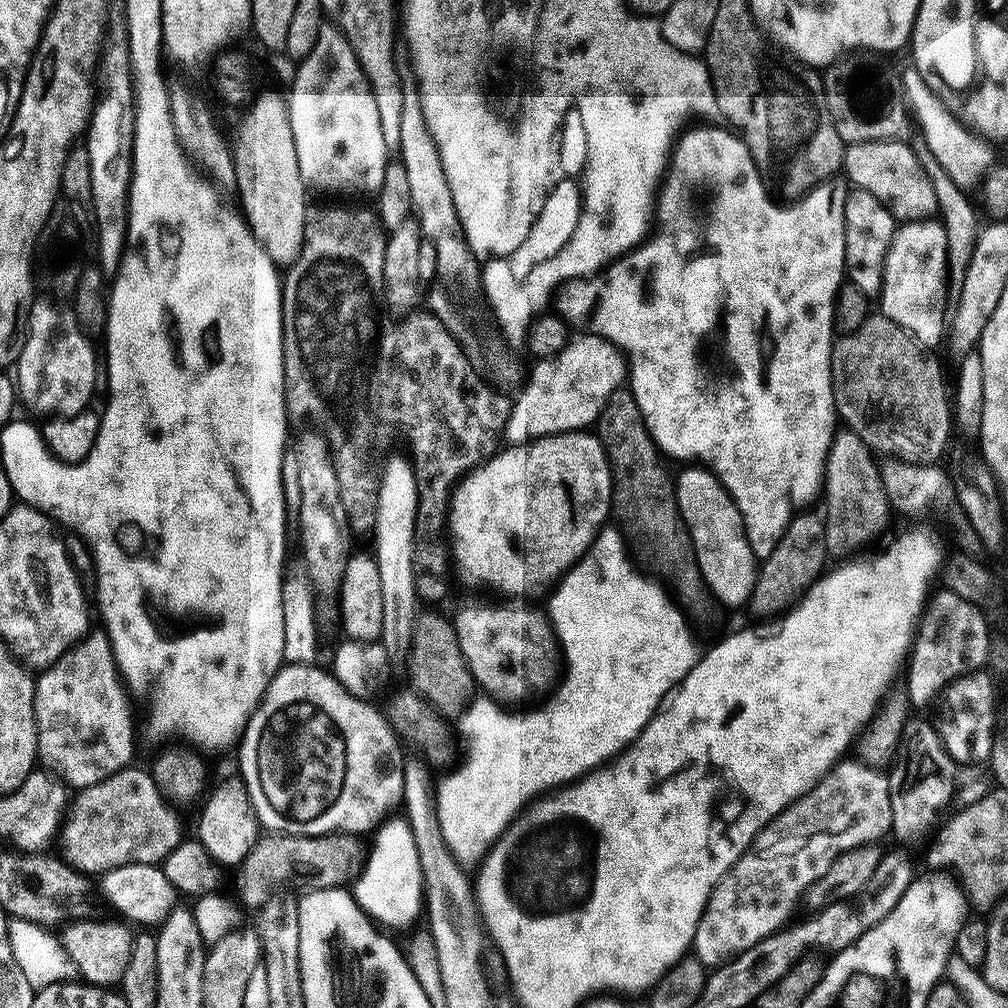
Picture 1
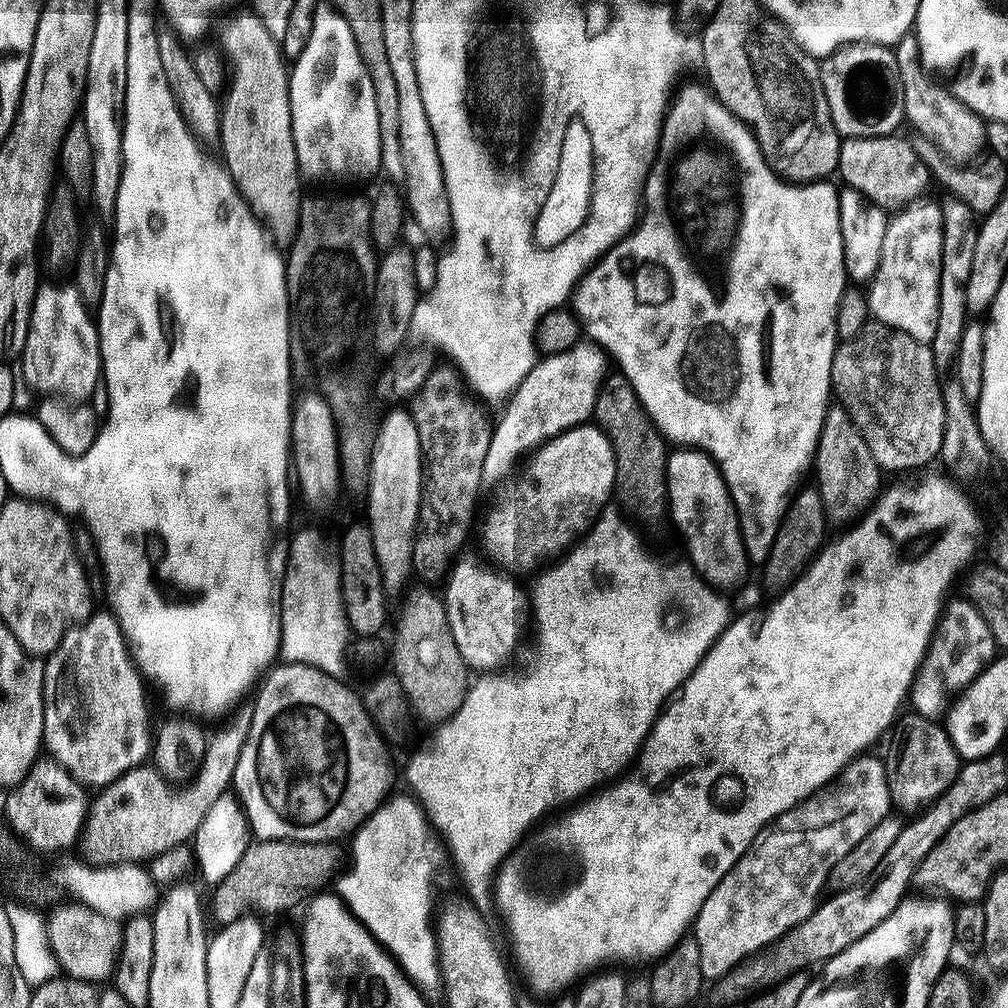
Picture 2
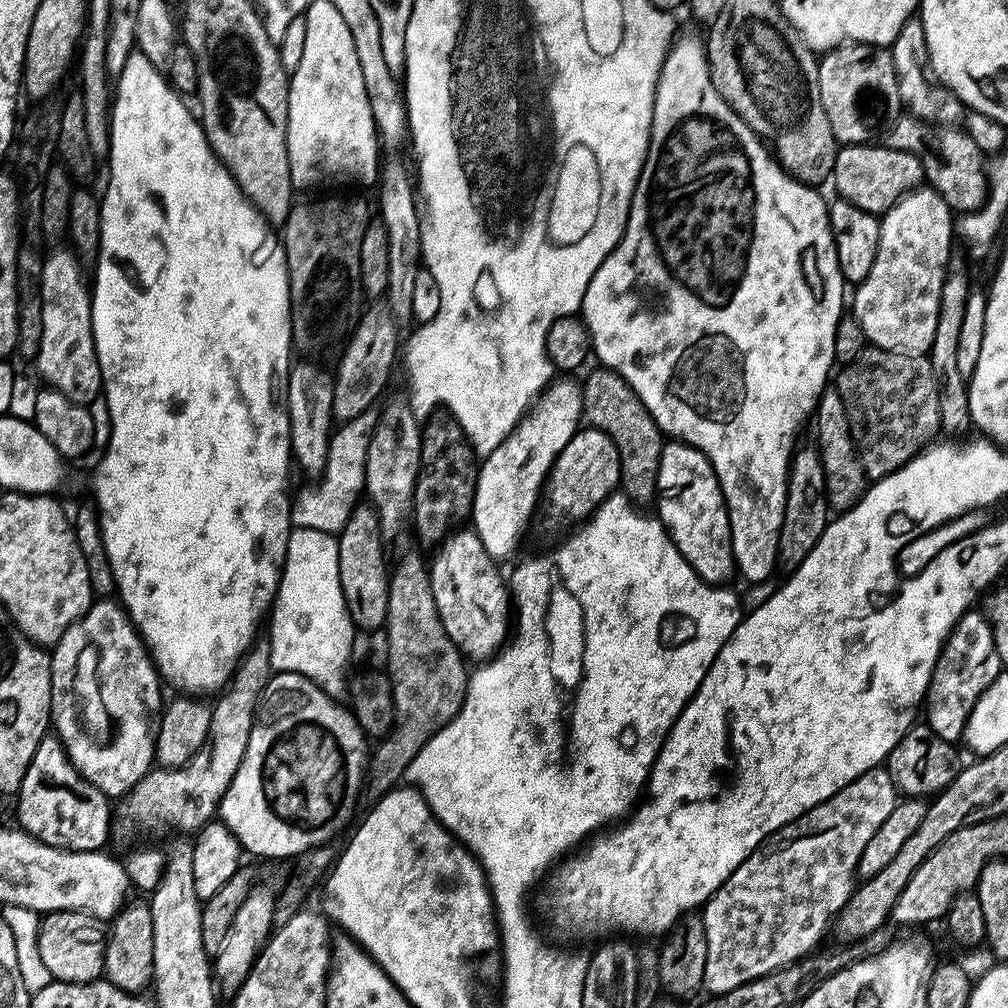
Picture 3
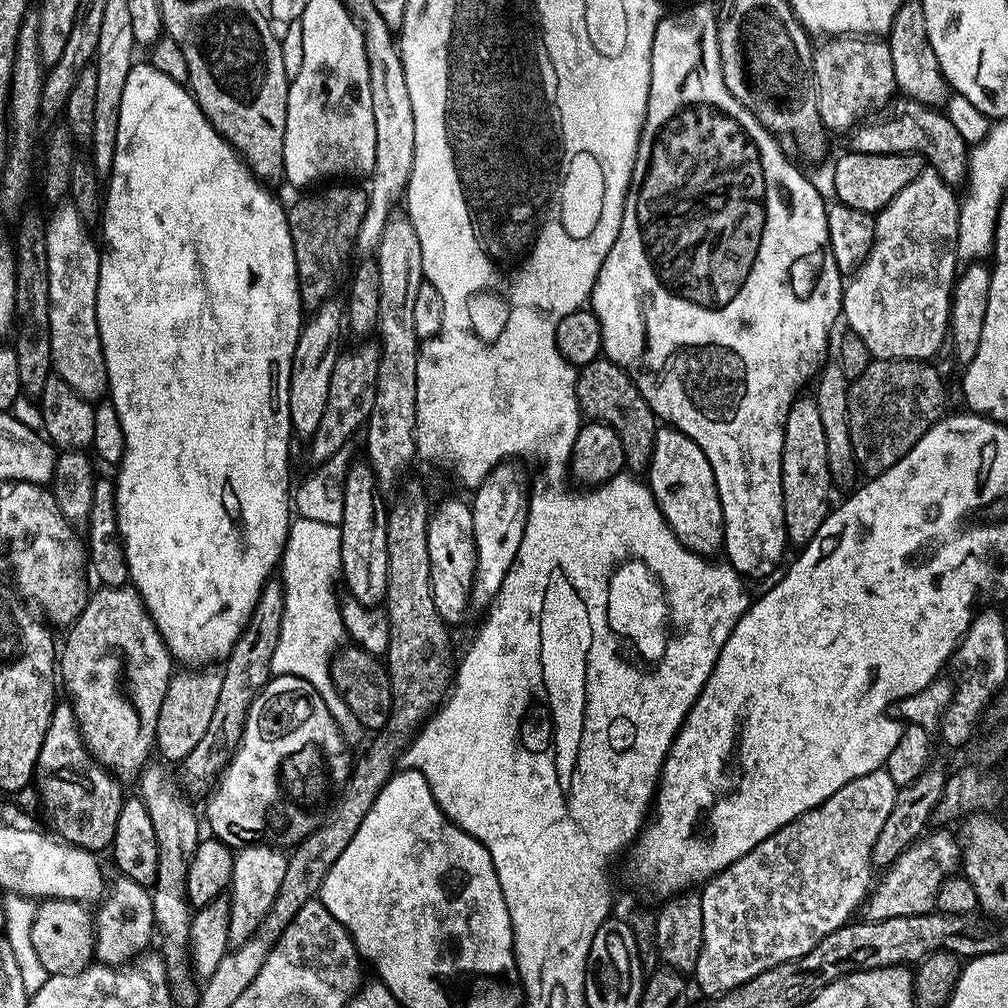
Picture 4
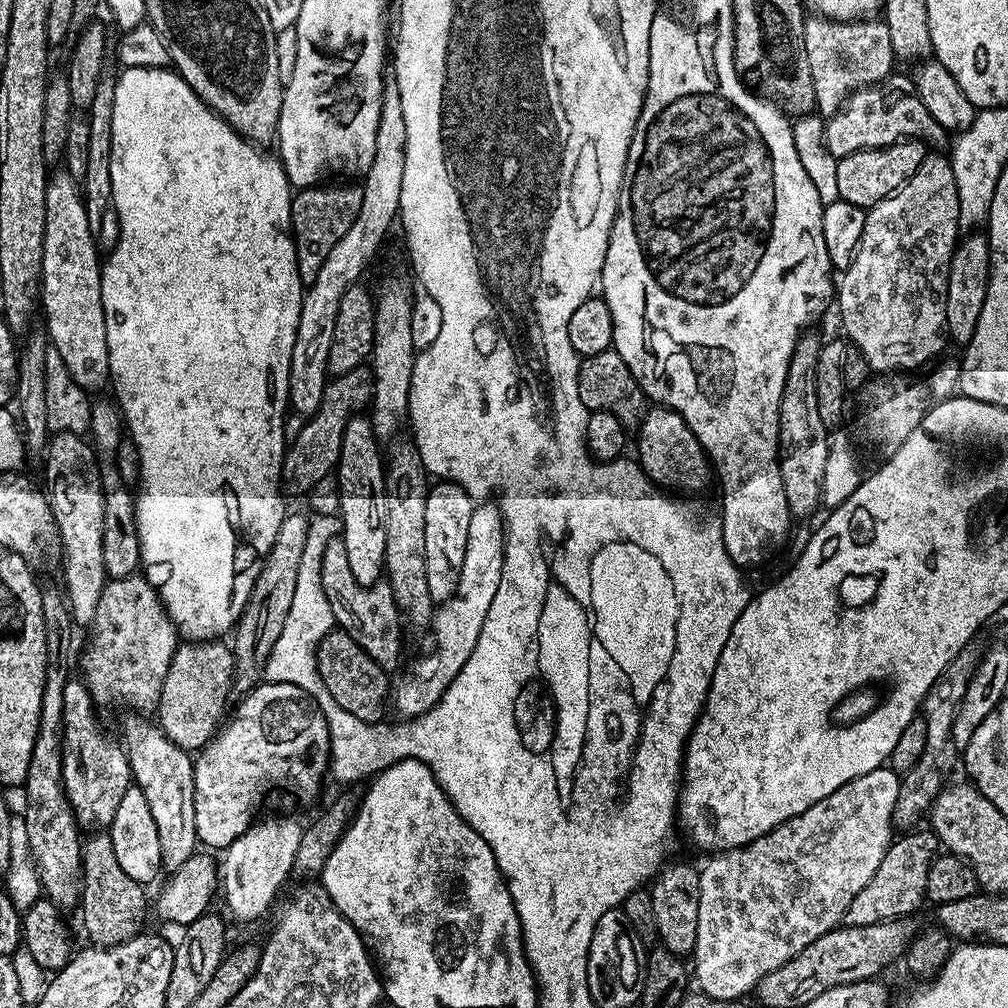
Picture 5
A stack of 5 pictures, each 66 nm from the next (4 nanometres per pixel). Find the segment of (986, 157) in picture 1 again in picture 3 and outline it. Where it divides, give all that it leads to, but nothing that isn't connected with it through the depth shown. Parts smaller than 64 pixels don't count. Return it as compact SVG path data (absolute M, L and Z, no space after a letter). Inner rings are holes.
M912 17L903 24L894 43L890 46L895 73L898 74L899 96L901 105L913 116L929 123L954 124L964 114L964 105L953 92L943 84L934 81L927 72L928 47L926 46L925 28L917 17Z

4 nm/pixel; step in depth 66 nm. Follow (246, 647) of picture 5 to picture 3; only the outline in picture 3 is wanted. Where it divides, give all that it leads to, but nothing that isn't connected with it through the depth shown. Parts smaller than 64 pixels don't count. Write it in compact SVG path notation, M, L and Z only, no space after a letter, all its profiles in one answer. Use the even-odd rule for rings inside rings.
M257 639L236 665L232 679L215 697L216 704L211 705L210 730L201 748L180 768L153 767L115 805L111 831L115 839L117 836L124 840L135 832L156 832L159 828L181 828L184 831L181 833L192 834L217 815L220 799L226 794L230 782L234 782L238 766L242 766L260 695L273 675L268 640Z

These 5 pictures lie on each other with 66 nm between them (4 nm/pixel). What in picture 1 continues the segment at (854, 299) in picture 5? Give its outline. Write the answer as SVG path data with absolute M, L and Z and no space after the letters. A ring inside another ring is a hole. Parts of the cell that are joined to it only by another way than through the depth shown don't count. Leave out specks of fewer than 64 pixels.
M925 218L901 223L892 236L890 248L884 263L884 285L879 290L879 311L886 318L912 335L913 340L925 349L935 349L935 344L946 336L946 316L944 320L944 298L946 281L949 279L946 250L946 230L939 219Z

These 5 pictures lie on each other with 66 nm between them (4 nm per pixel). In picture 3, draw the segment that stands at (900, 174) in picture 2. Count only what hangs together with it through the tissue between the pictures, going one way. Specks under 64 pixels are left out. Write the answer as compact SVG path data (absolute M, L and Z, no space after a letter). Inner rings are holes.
M880 142L845 144L837 151L830 180L840 191L839 199L848 200L867 212L883 214L924 180L924 167L914 154Z

